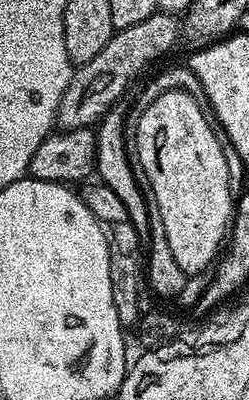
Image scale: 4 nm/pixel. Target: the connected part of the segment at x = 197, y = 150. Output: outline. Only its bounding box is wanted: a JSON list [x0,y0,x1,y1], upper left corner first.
[136,89,233,277]

